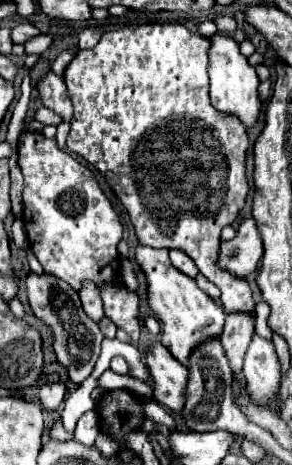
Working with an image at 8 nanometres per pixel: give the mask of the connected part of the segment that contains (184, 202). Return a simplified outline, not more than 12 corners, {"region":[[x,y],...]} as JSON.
{"region":[[106,31],[64,71],[68,149],[142,245],[216,265],[248,135],[210,103],[208,39]]}

